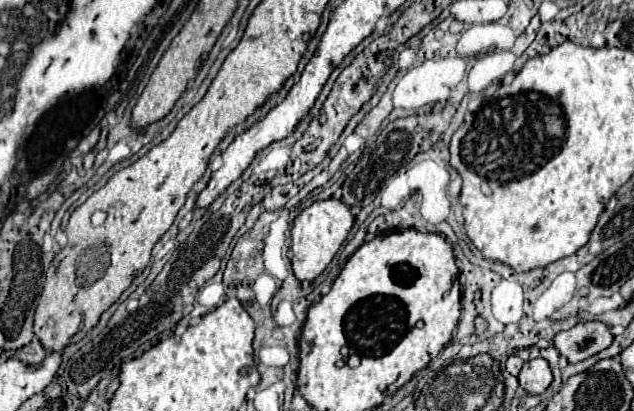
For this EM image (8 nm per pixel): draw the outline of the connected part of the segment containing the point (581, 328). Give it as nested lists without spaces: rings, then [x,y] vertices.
[[[577,323],[569,331],[561,331],[555,337],[555,347],[569,363],[579,363],[613,343],[613,335],[605,323]]]

